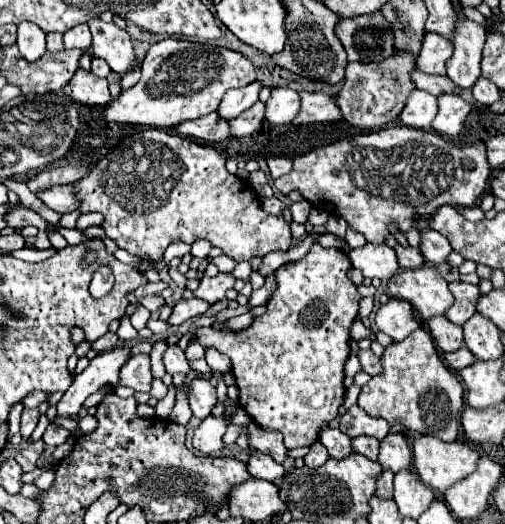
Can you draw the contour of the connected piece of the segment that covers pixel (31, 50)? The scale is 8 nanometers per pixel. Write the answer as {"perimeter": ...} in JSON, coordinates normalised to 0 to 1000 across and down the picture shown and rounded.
{"perimeter":[[[42,46],[38,61],[34,61],[34,88],[38,99],[50,115],[69,118],[77,115],[89,99],[93,99],[93,84],[89,84],[89,61],[81,61],[81,53],[73,53],[69,46]]]}

